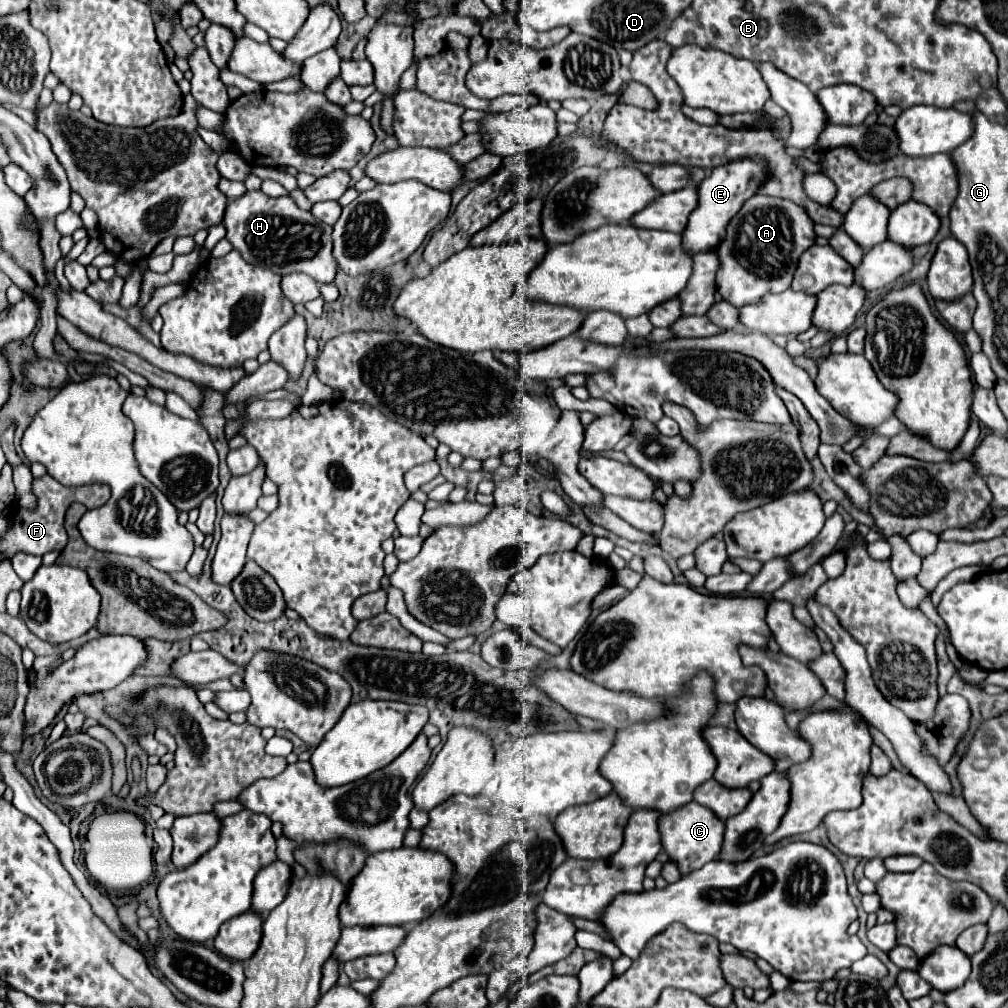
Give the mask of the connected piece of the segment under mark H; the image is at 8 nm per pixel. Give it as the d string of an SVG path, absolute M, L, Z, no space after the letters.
M246 191L242 197L228 203L226 237L252 265L270 269L278 275L294 271L310 275L316 283L332 283L336 275L336 261L332 257L332 227L314 219L310 211L300 209L288 195L268 197L262 191Z

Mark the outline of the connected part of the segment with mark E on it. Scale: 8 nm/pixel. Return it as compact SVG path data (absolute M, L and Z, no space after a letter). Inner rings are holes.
M746 157L716 167L698 187L698 199L700 199L698 207L694 209L694 213L690 213L688 225L682 233L682 247L686 249L686 253L696 255L702 249L716 249L718 243L722 241L722 231L726 229L730 219L740 211L742 203L756 193L758 183L762 183L764 177L766 177L766 163L760 157Z

